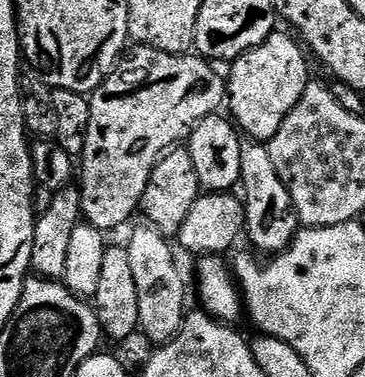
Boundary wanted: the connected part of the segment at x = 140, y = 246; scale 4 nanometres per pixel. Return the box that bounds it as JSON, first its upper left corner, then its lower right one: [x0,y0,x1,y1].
[125,223,188,346]

